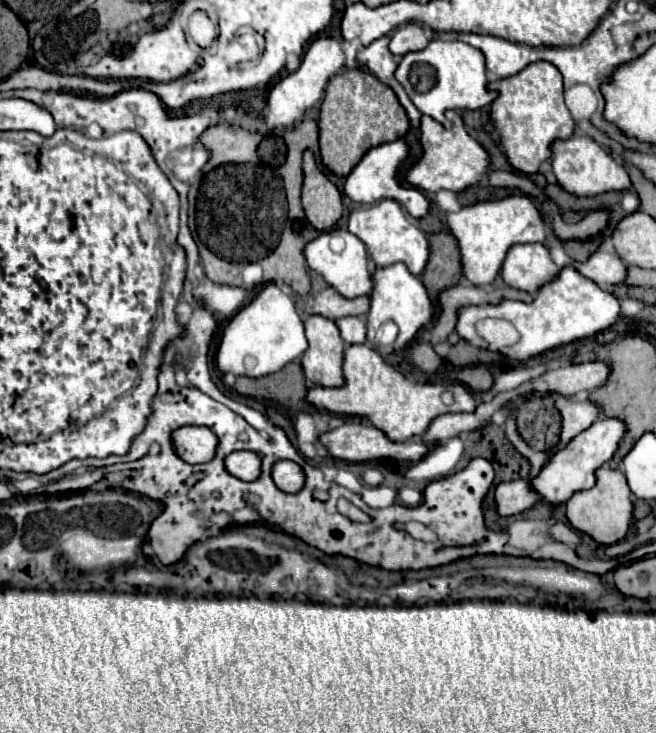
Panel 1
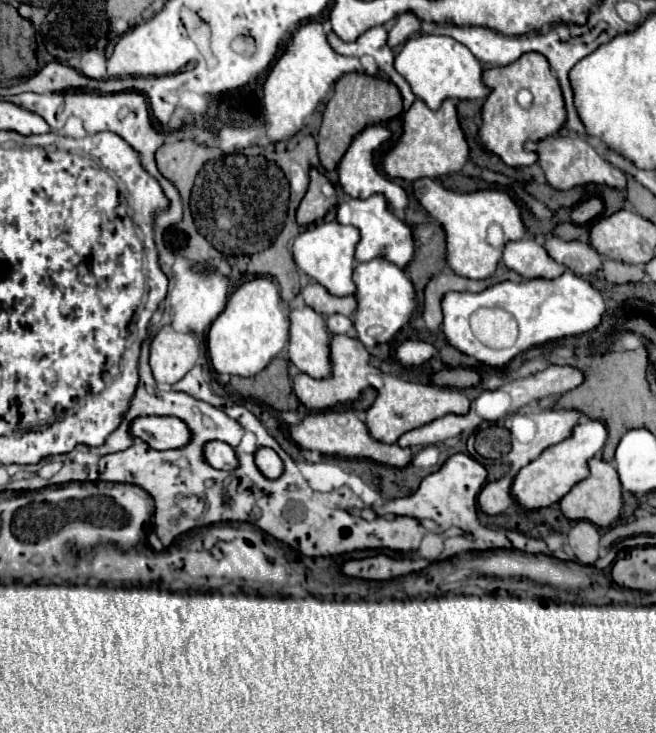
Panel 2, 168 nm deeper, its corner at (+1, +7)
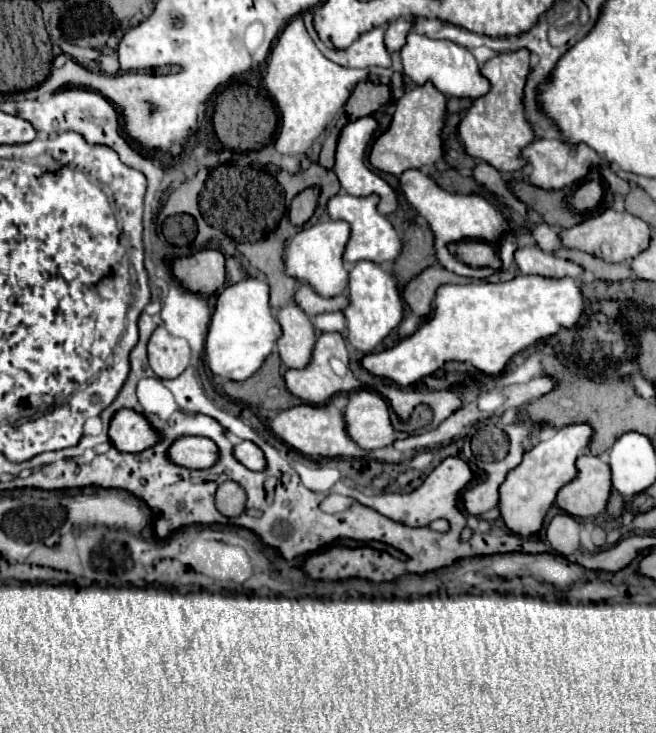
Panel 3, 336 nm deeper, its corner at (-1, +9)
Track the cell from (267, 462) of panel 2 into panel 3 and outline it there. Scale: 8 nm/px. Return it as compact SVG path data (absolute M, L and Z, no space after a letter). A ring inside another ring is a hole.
M242 441L240 445L234 447L234 455L236 459L246 465L252 471L264 471L266 469L266 461L264 461L264 453L262 449L252 443L252 441Z

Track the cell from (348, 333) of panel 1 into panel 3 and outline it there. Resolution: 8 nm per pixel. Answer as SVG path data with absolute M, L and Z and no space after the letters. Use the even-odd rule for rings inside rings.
M336 311L336 313L322 313L322 315L316 315L312 319L314 327L318 333L326 333L326 331L338 331L338 333L344 333L346 331L346 325L344 325L344 313L342 311Z

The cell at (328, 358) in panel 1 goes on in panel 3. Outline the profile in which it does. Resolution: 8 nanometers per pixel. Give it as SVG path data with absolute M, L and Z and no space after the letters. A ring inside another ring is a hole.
M290 303L278 311L278 321L282 327L282 337L278 339L282 363L292 369L304 369L318 339L312 319L296 303Z

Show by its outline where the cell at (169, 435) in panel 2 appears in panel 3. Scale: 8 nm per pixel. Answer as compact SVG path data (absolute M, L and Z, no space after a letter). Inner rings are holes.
M120 409L110 423L110 441L122 453L140 453L160 441L150 421L132 409Z

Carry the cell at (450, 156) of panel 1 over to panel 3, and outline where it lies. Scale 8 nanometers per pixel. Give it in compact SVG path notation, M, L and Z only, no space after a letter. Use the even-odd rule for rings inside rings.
M432 83L408 89L402 99L396 103L396 117L386 133L382 133L372 149L370 149L370 163L378 171L400 175L408 169L420 169L424 165L434 165L444 157L442 147L442 127L446 117L446 97L434 89Z

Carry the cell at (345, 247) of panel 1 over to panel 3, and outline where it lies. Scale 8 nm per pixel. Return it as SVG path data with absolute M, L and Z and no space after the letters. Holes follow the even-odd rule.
M324 214L317 223L308 229L302 229L296 233L288 245L288 251L284 255L286 273L290 277L302 279L314 287L316 293L322 297L336 297L346 291L348 287L348 269L344 267L344 249L348 243L348 237L352 233L352 227L343 220L332 220Z

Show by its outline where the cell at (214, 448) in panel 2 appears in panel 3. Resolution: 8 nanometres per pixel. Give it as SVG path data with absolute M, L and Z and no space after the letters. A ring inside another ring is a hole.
M180 437L170 447L170 459L186 469L208 469L216 463L218 445L208 437Z

